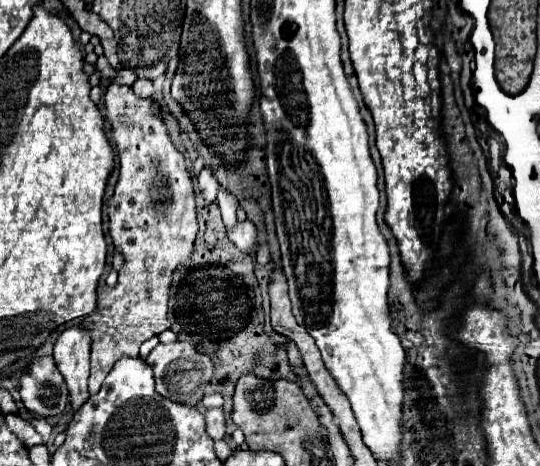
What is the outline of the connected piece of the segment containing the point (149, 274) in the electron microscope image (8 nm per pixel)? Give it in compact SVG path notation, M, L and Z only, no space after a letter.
M113 81L105 93L105 115L113 127L113 141L121 161L119 181L109 201L109 235L113 239L115 249L123 255L125 263L119 269L117 285L101 289L99 309L81 319L79 323L91 333L91 377L89 377L91 395L95 395L101 389L103 379L109 375L117 359L121 359L123 355L137 357L143 341L169 329L167 299L169 299L171 275L179 263L191 257L193 241L199 229L191 175L187 171L183 155L175 149L175 145L167 135L161 109L155 103L155 99L139 97L133 93L133 87L119 85Z

